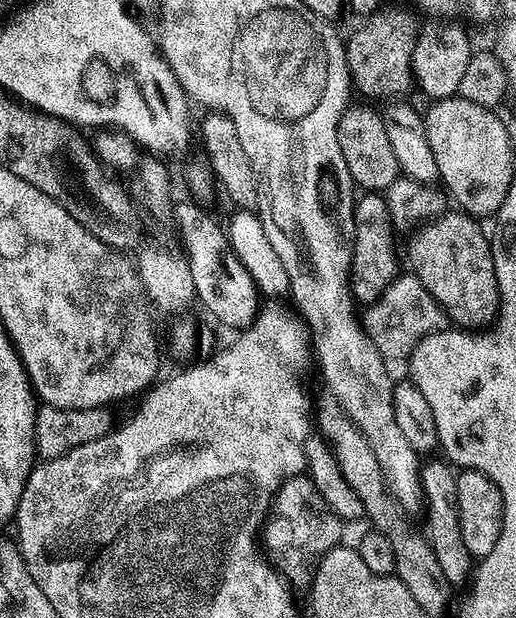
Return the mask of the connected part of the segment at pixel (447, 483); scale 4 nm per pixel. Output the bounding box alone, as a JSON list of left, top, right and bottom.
[419,460,473,584]

